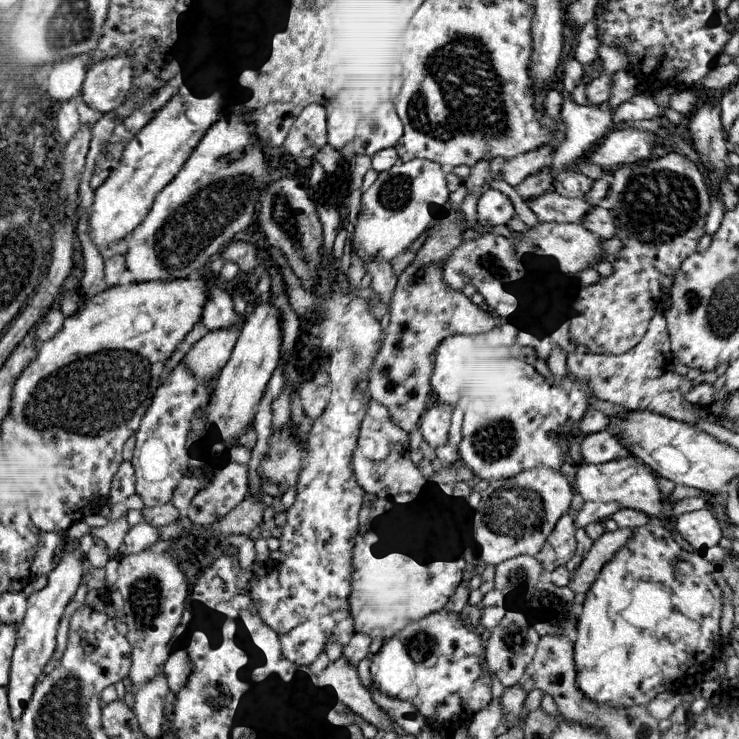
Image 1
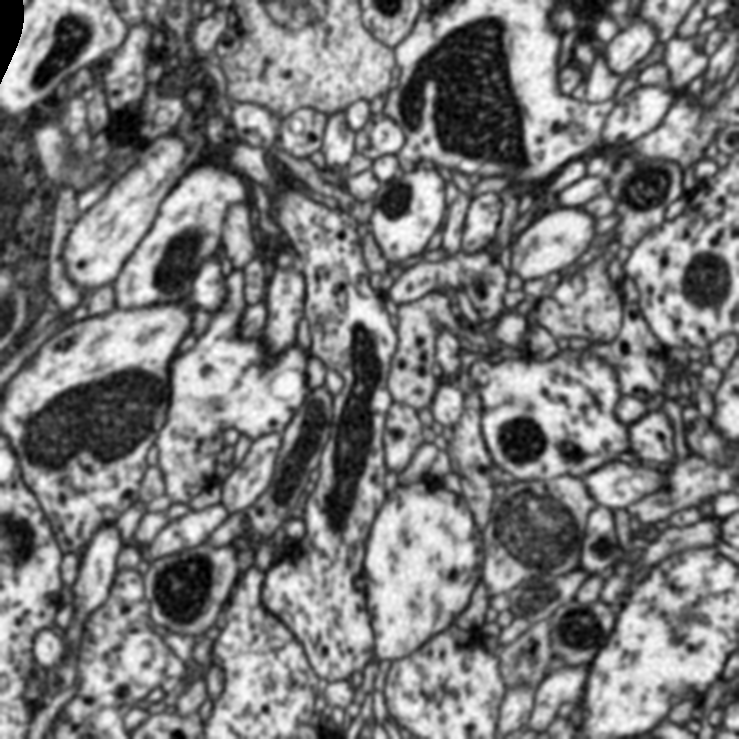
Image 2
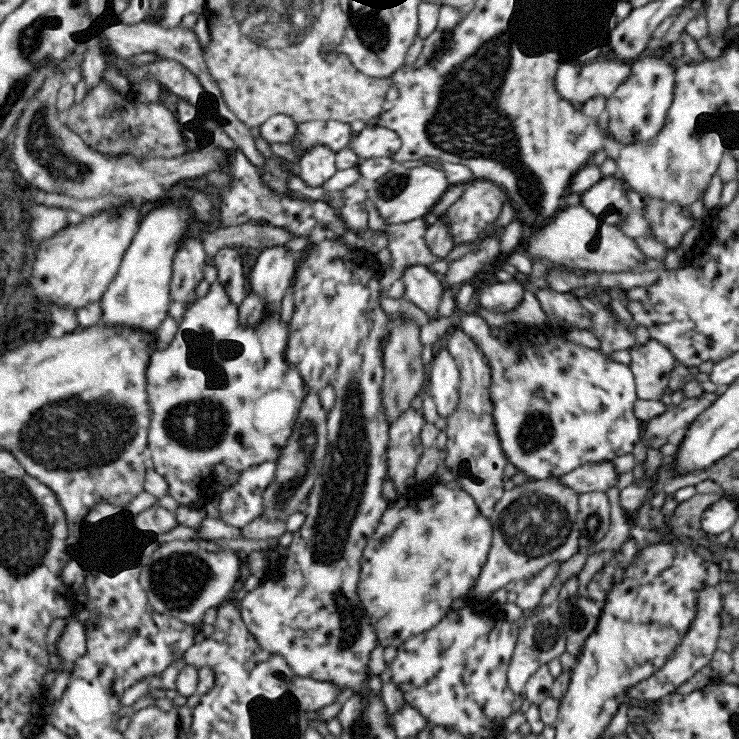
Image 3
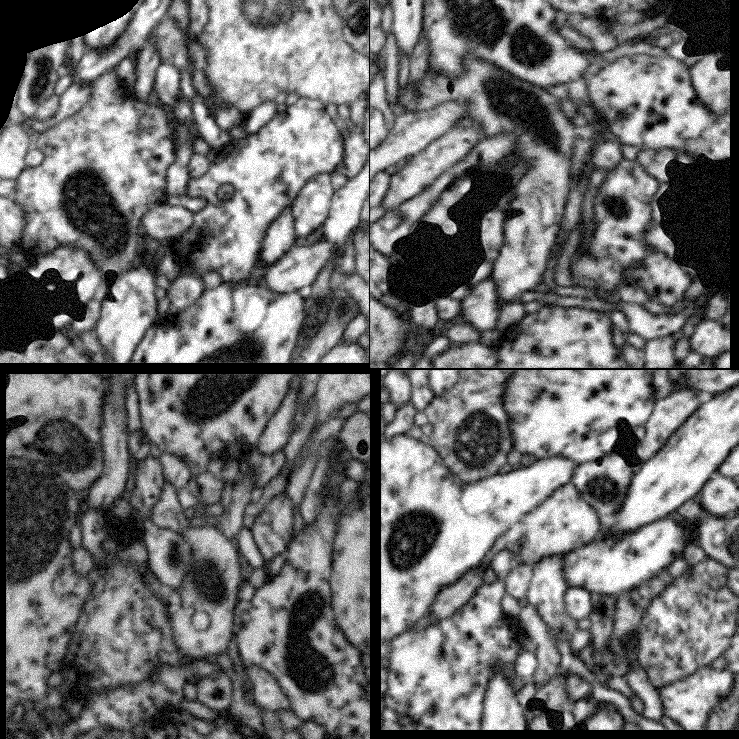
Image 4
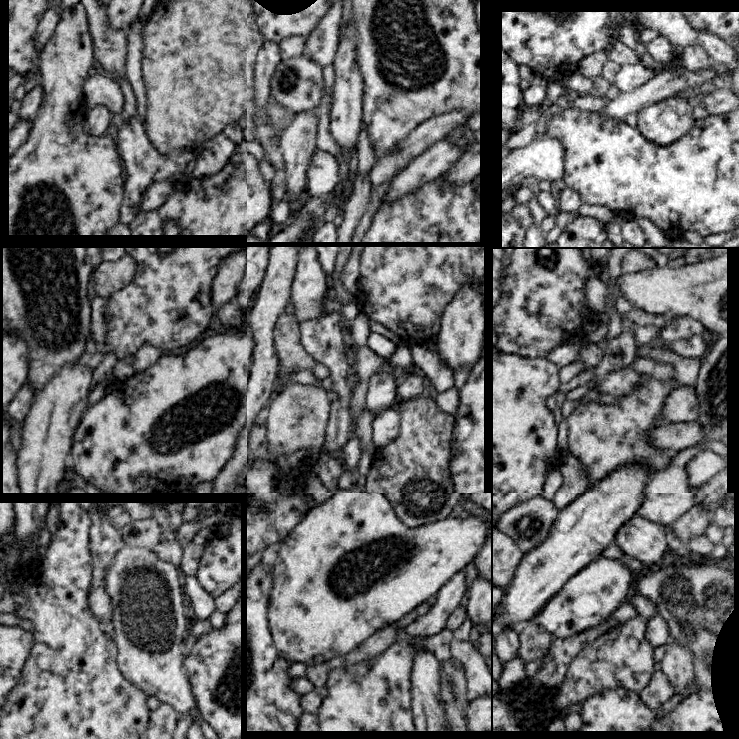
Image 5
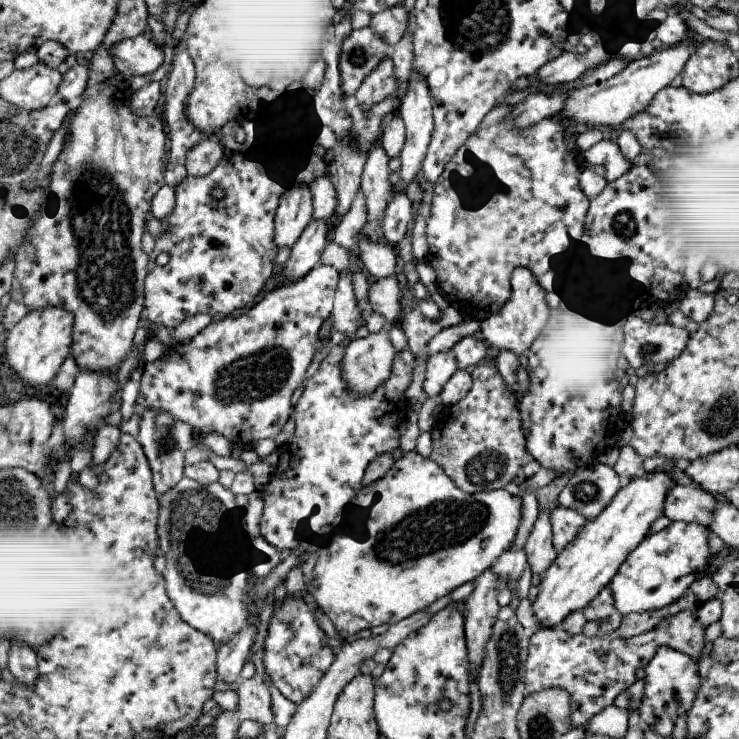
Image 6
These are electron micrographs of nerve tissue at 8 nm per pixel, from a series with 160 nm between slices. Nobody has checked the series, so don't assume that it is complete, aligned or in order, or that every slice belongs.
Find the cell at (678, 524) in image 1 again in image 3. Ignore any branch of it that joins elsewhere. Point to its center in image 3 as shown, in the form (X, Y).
(718, 519)

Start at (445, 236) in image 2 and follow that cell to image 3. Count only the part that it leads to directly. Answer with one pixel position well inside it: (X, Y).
(439, 242)

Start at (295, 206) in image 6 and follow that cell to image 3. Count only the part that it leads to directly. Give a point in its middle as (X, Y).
(272, 274)

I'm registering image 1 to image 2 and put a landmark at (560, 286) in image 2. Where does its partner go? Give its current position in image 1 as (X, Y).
(591, 289)

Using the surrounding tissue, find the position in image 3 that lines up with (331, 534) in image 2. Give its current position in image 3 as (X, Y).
(326, 556)

